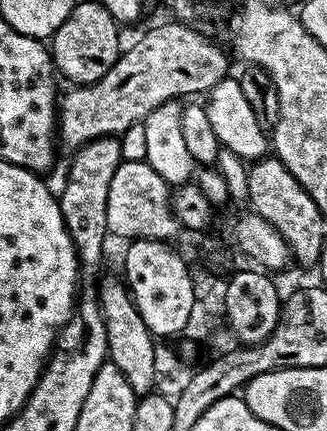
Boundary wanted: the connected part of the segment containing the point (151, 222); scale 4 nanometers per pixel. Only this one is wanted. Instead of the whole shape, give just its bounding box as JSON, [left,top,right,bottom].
[106,161,182,241]

